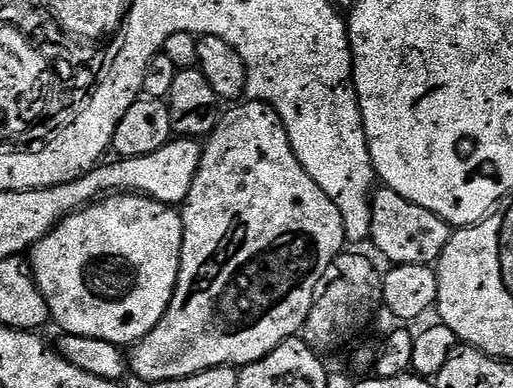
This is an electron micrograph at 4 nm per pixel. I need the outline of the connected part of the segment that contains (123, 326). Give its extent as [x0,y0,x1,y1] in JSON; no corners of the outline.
[29,194,183,348]

